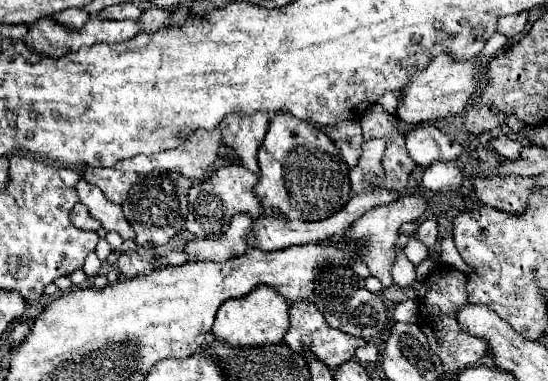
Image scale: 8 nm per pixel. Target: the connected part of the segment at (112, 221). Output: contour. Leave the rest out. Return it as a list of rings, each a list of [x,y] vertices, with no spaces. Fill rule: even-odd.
[[[80,180],[76,184],[76,190],[78,190],[78,196],[80,196],[80,202],[88,208],[90,216],[96,218],[102,228],[106,232],[118,232],[124,240],[128,238],[134,238],[134,230],[130,228],[130,224],[126,222],[124,214],[122,214],[122,208],[118,204],[112,204],[98,186],[92,186],[84,180]]]

